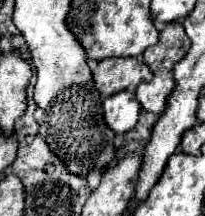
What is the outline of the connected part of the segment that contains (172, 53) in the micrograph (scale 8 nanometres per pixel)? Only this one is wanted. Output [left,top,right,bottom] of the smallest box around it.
[136,22,186,114]

